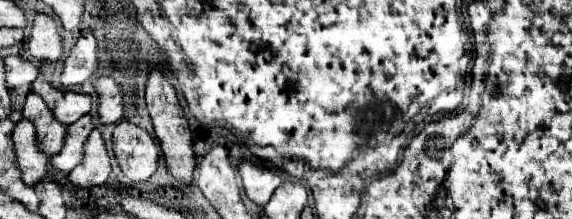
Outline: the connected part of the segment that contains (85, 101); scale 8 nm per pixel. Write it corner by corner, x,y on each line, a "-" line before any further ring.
38,77
30,89
32,93
38,93
46,101
48,109
64,125
72,125
74,121
78,121
82,115
90,111
90,105
92,105
90,95
52,89
50,85
46,85
46,81
42,81
42,77

